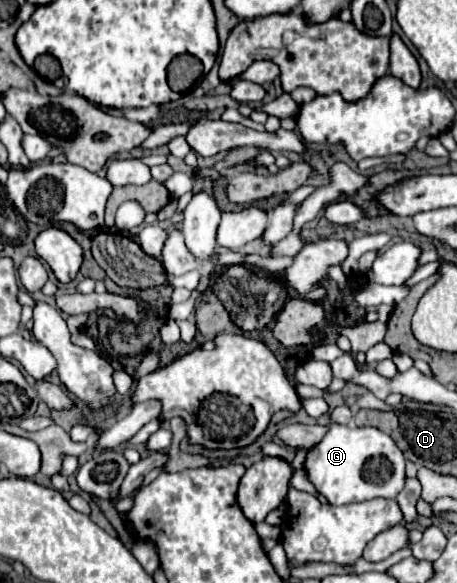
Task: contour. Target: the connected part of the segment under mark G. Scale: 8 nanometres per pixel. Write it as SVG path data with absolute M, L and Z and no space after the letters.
M331 425L327 435L307 451L307 479L331 505L361 503L375 497L395 499L405 483L405 457L395 441L375 427Z

